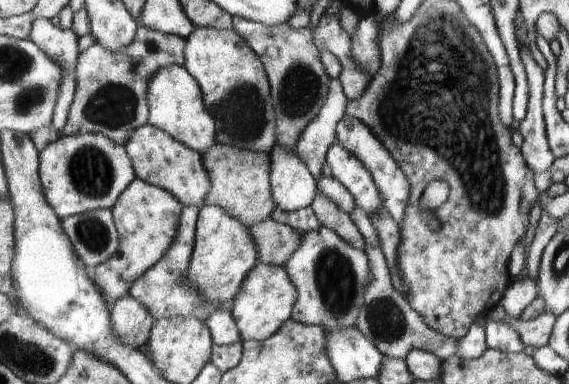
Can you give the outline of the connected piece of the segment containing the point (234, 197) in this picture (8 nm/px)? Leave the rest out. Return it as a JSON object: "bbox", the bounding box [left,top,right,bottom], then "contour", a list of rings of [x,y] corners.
{"bbox":[202,144,276,226],"contour":[[[215,144],[203,155],[202,162],[208,173],[210,188],[203,206],[217,206],[245,226],[261,223],[276,208],[270,186],[270,155],[236,147]]]}

